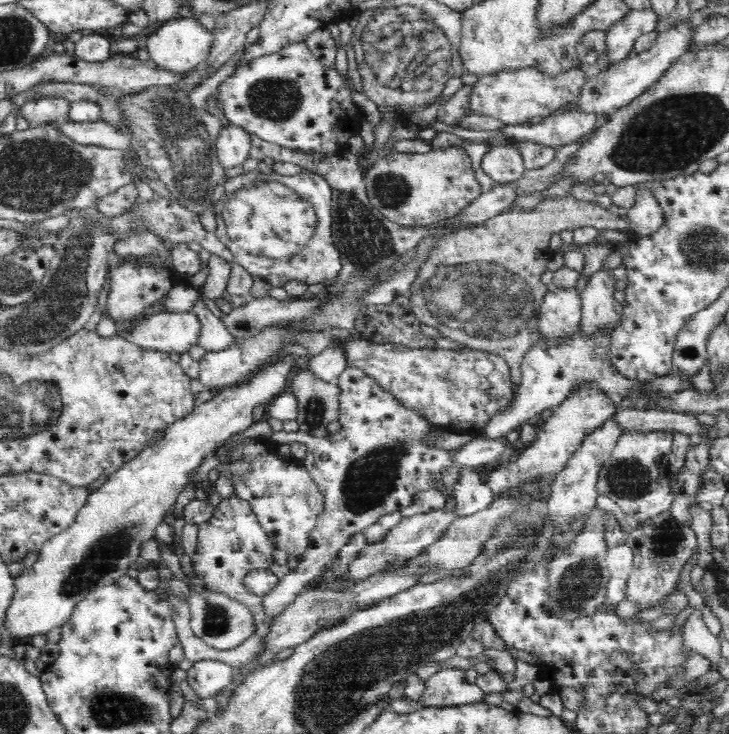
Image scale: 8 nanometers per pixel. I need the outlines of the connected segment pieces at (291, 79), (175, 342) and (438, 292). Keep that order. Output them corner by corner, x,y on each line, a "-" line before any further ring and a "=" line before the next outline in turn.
292,42
292,44
282,47
280,52
251,60
249,63
243,64
239,69
236,69
232,76
229,76
224,82
218,83
218,85
217,98
219,98
219,102
221,102
221,116
226,123
240,126
246,130
246,132
254,133
256,136
260,136
264,140
273,142
274,144
282,145
284,148
291,148
305,153
322,155
340,154
344,151
345,145
348,144
348,138
352,135
359,134
360,123
365,119
363,111
352,101
354,85
350,83
350,78
348,82
346,82
344,76
342,76
334,66
324,66
324,64
316,59
305,42
=
160,312
144,320
138,319
136,326
130,326
122,338
144,350
160,352
189,352
192,344
197,344
200,334
200,319
192,312
=
566,192
560,198
552,197
540,202
534,210
514,206
488,218
479,226
466,227
444,235
432,246
429,258
420,266
416,279
411,284
409,298
414,315
420,322
433,326
455,343
500,356
510,368
511,380
518,386
521,382
524,355
533,344
542,339
538,316
544,296
550,292
550,286
542,283
542,274
547,271
546,264
556,254
550,248
550,239
555,233
559,234
566,229
573,231
579,227
594,227
599,232
633,230
626,217
610,213
597,201
578,200
571,192

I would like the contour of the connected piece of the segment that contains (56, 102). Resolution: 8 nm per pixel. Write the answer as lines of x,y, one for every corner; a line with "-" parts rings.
44,96
28,101
20,107
19,114
24,117
30,128
57,123
68,118
71,102
67,97

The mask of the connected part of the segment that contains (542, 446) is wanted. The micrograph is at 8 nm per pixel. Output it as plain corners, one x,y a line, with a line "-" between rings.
580,382
570,390
568,398
562,400
552,411
546,421
538,421
536,438
527,447
520,448
511,460
499,462
497,468
485,479
484,483
495,497
538,476
557,475
564,470
567,460
578,450
585,437
602,426
604,420
608,420
618,410
614,401
603,390
596,388
593,382

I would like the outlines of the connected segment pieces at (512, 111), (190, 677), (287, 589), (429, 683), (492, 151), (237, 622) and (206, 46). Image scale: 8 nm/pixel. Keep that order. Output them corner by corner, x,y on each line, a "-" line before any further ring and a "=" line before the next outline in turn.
532,67
500,71
487,78
480,78
472,86
471,112
498,119
505,125
524,124
534,116
547,117
560,106
578,101
588,78
579,67
560,74
548,74
=
199,660
186,671
186,681
202,699
215,697
232,682
232,667
217,660
=
347,367
338,379
341,388
339,398
339,416
337,420
341,424
341,430
335,434
328,433
326,436
312,436
307,432
279,431
271,434
274,442
291,445
297,442
307,446
307,455
302,464
311,472
311,477
318,487
318,491
324,495
325,510
320,514
316,526
312,528
308,540
308,548
298,559
298,566
282,578
278,578
278,584
263,596
264,612
267,616
277,617
286,607
295,601
295,598
310,587
308,584
323,576
326,566
333,564
338,558
338,551
342,546
350,542
350,538
365,528
376,524
382,516
388,516
392,512
402,512
404,508
412,506
419,492
436,489
436,482
442,478
442,470
448,466
460,467
455,462
455,456
451,450
434,448
424,444
424,436
428,432
446,431
438,424
432,424
426,420
417,410
408,408
398,400
392,392
382,388
372,377
360,371
358,367
=
442,667
425,680
425,691
419,702
422,707
473,704
482,701
484,695
476,683
468,682
465,670
=
517,144
496,145
487,150
481,161
484,172
497,184
518,180
526,172
=
204,588
204,591
198,594
190,590
190,598
187,601
191,612
191,629
212,648
233,649
240,646
248,637
256,634
258,624
248,605
230,598
223,592
212,592
=
185,14
160,24
160,29
154,34
146,34
142,39
142,45
148,50
150,58
158,67
164,71
184,76
208,58
212,40
212,31
204,28
198,18
195,19

